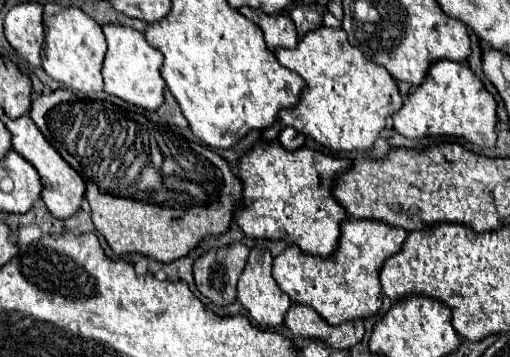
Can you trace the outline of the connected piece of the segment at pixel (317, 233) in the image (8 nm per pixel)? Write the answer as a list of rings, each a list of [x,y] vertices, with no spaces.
[[[259,141],[239,163],[243,181],[243,209],[235,213],[237,225],[247,237],[281,239],[297,245],[303,253],[329,257],[339,249],[341,223],[347,211],[333,199],[331,189],[341,173],[349,171],[353,161],[331,159],[325,153],[313,153],[307,147],[285,151],[277,141]]]

